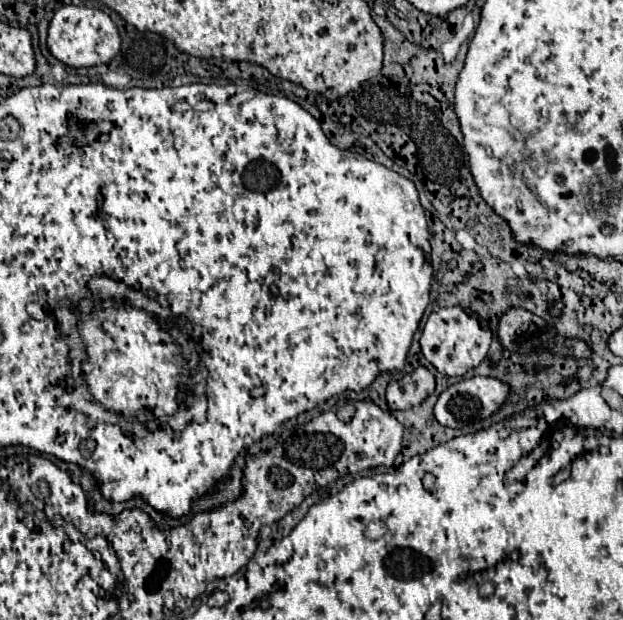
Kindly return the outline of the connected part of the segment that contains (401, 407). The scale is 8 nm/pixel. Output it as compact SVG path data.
M418 367L416 371L400 377L398 381L390 381L386 389L386 401L392 411L408 411L420 405L434 393L434 375L426 367Z

